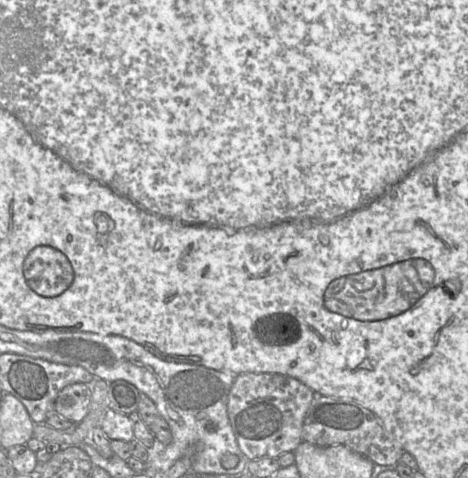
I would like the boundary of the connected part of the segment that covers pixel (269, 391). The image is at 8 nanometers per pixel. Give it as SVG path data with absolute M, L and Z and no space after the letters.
M277 373L235 375L228 393L227 413L243 454L251 461L264 457L277 458L284 452L294 451L303 442L303 423L314 397L315 392L311 388L291 376Z

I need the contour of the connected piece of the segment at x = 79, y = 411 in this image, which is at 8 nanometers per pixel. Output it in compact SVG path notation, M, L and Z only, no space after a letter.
M74 383L60 391L55 412L72 423L79 423L88 414L91 399L89 384Z

